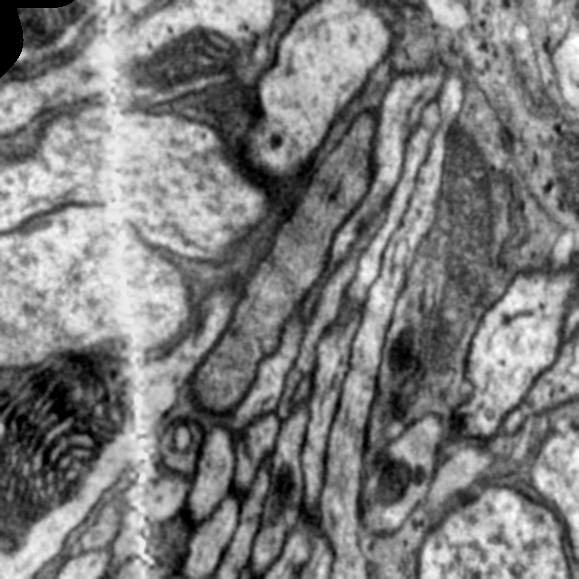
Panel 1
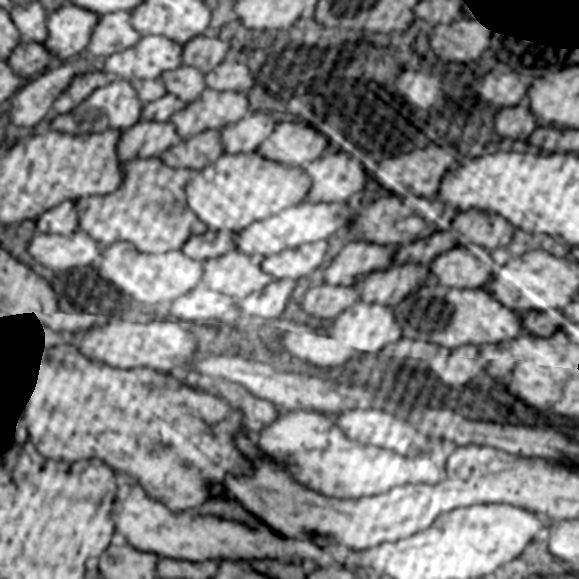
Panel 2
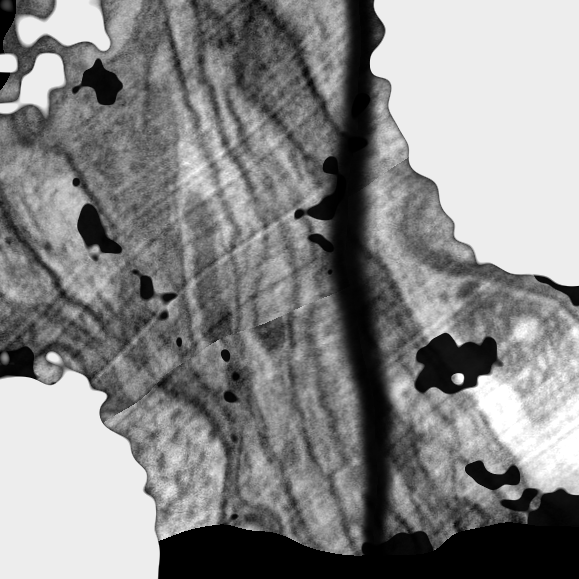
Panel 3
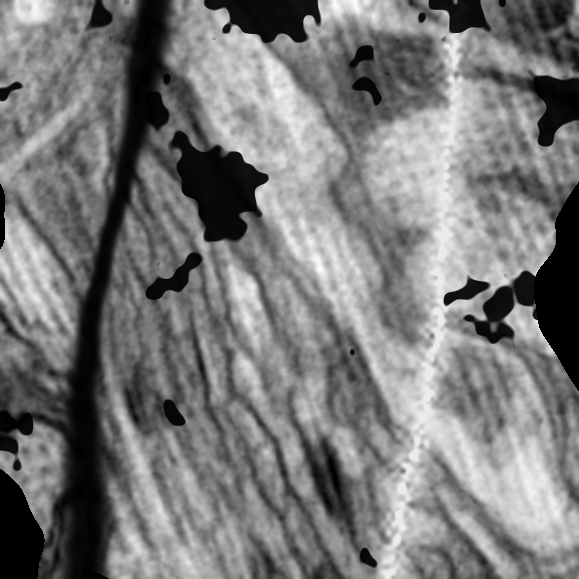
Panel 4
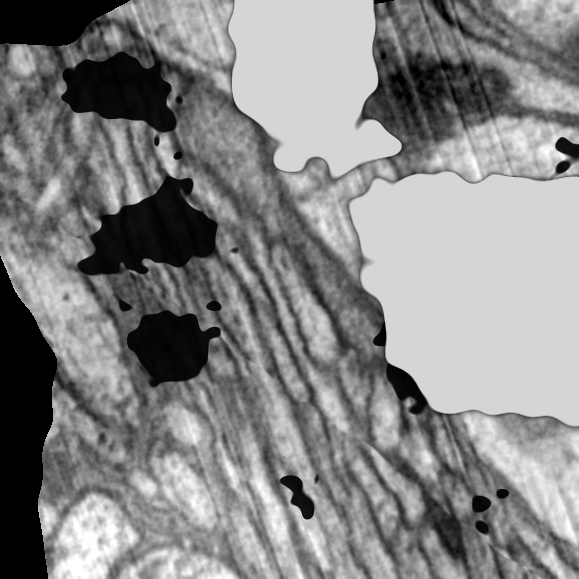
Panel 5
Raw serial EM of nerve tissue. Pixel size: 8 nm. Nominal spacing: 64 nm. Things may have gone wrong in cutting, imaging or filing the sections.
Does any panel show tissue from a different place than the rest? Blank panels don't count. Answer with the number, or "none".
2

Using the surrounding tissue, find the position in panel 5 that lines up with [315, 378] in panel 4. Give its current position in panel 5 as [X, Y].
[390, 404]

